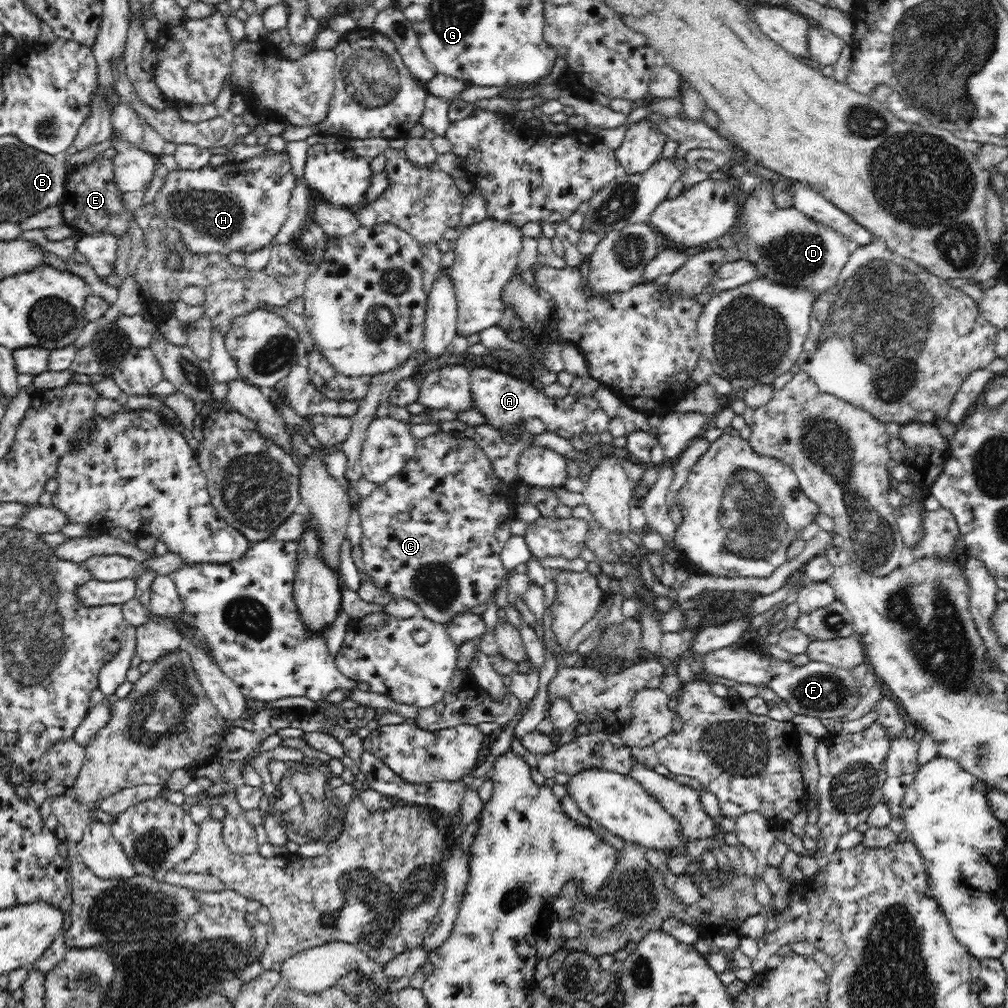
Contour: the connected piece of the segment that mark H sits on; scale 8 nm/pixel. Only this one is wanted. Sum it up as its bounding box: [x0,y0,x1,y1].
[153,149,296,254]

